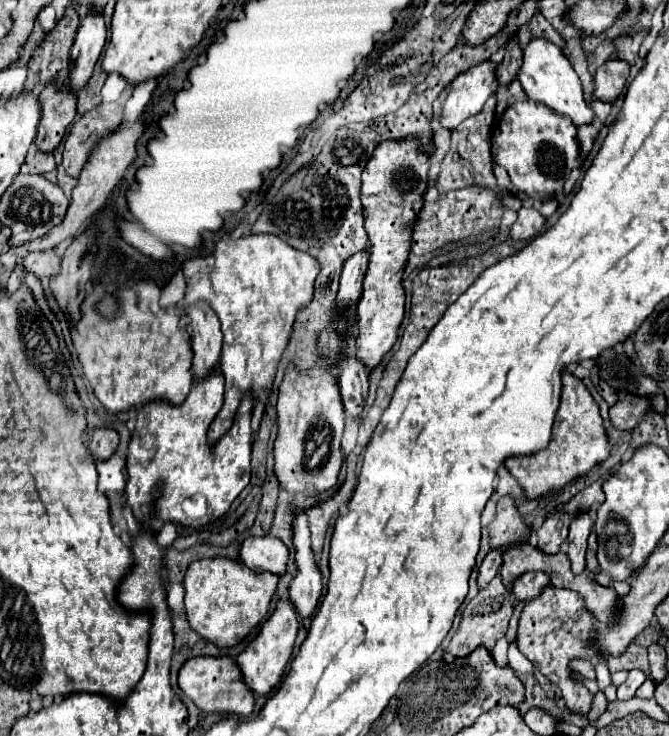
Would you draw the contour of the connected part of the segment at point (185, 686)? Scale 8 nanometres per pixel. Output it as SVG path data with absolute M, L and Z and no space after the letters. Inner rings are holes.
M193 657L179 671L179 687L181 691L193 699L193 703L203 713L223 713L237 719L247 719L253 713L255 699L253 693L245 687L241 671L237 663L229 657Z

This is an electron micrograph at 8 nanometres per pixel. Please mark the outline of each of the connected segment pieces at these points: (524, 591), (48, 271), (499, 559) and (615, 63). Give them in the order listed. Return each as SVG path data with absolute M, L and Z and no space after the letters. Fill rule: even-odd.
M539 571L525 573L513 583L513 595L517 597L517 601L527 601L537 597L547 585L549 585L549 575Z
M55 251L29 253L23 259L23 273L31 273L35 277L53 277L61 269L61 257Z
M493 549L493 551L487 553L487 557L485 557L483 563L481 563L479 577L477 577L479 589L483 589L483 587L489 585L489 581L499 573L501 563L503 563L503 549Z
M609 59L609 63L603 63L595 73L595 97L599 101L615 101L629 77L629 65L621 59Z

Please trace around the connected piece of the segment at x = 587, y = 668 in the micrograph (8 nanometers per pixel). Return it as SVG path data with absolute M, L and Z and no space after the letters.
M575 661L573 663L573 669L577 669L587 679L596 681L594 666L589 661Z

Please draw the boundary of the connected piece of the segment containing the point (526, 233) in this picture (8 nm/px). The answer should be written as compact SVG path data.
M519 209L519 217L511 227L511 237L515 241L531 241L545 231L545 217L537 209Z

